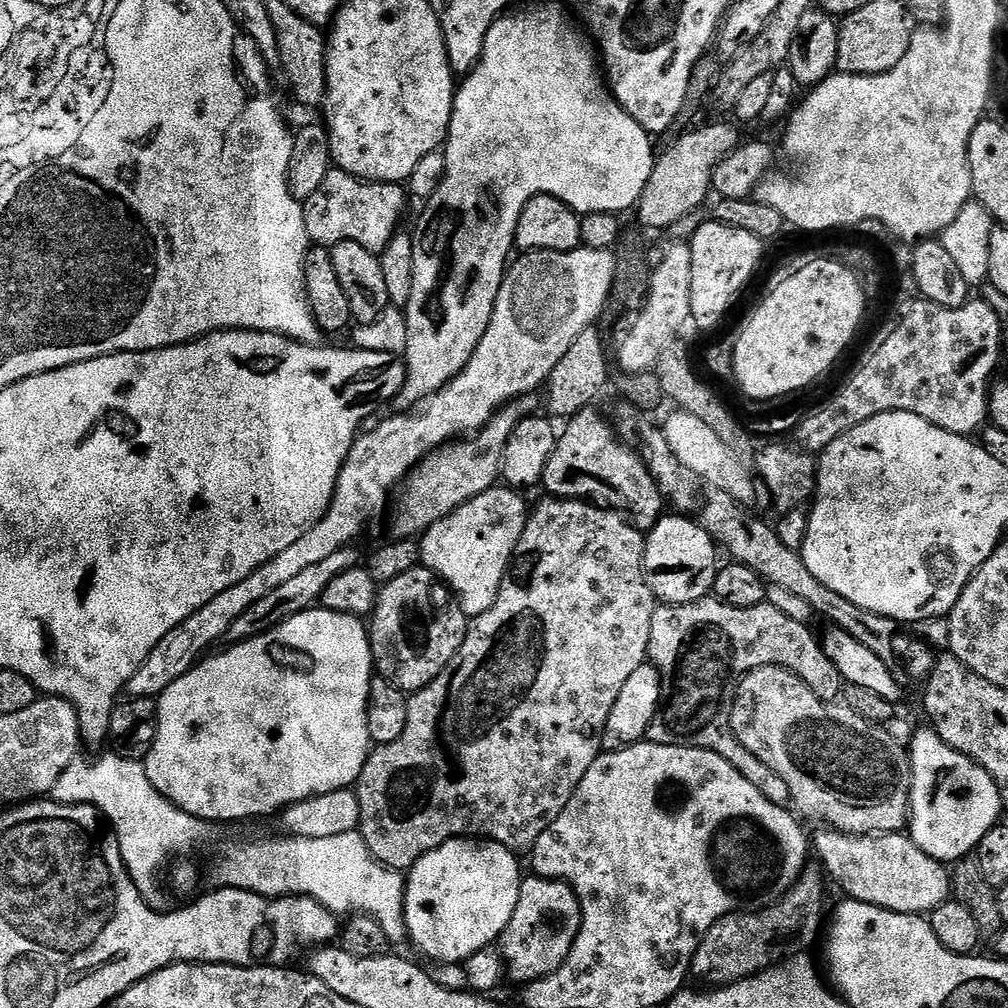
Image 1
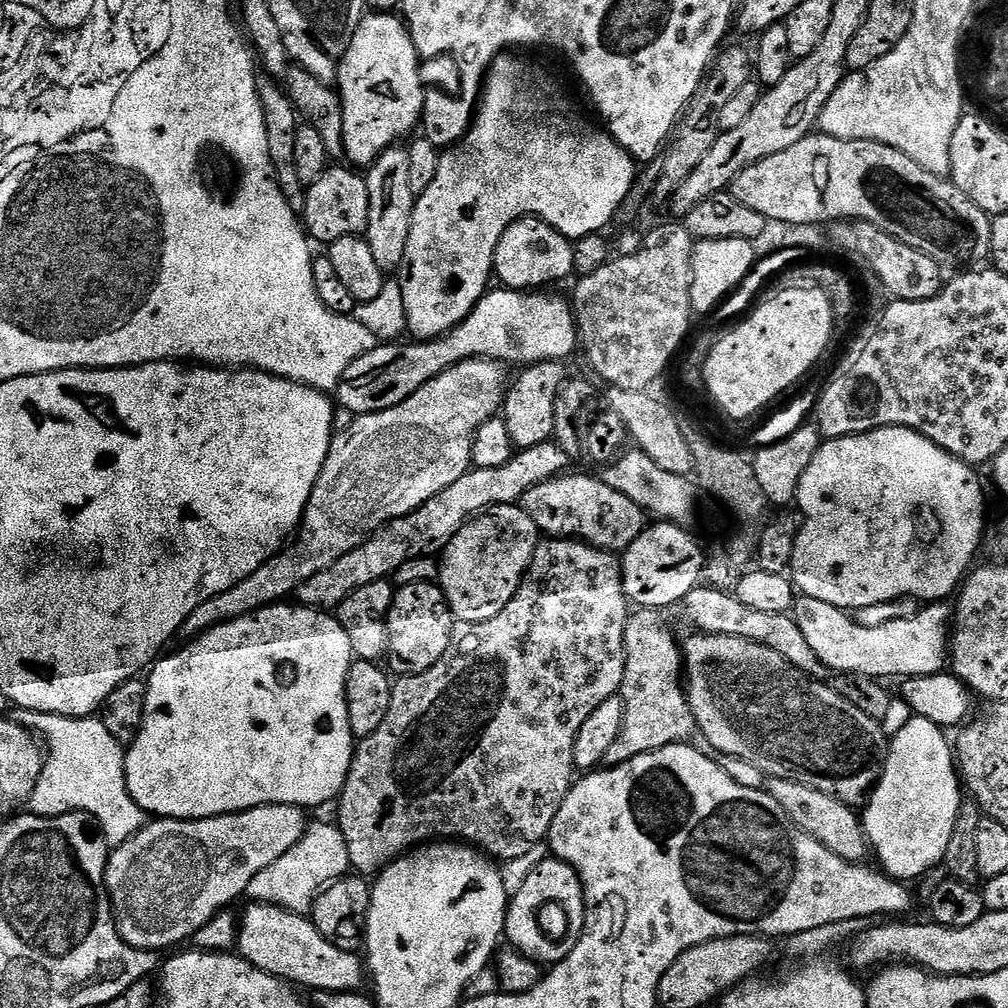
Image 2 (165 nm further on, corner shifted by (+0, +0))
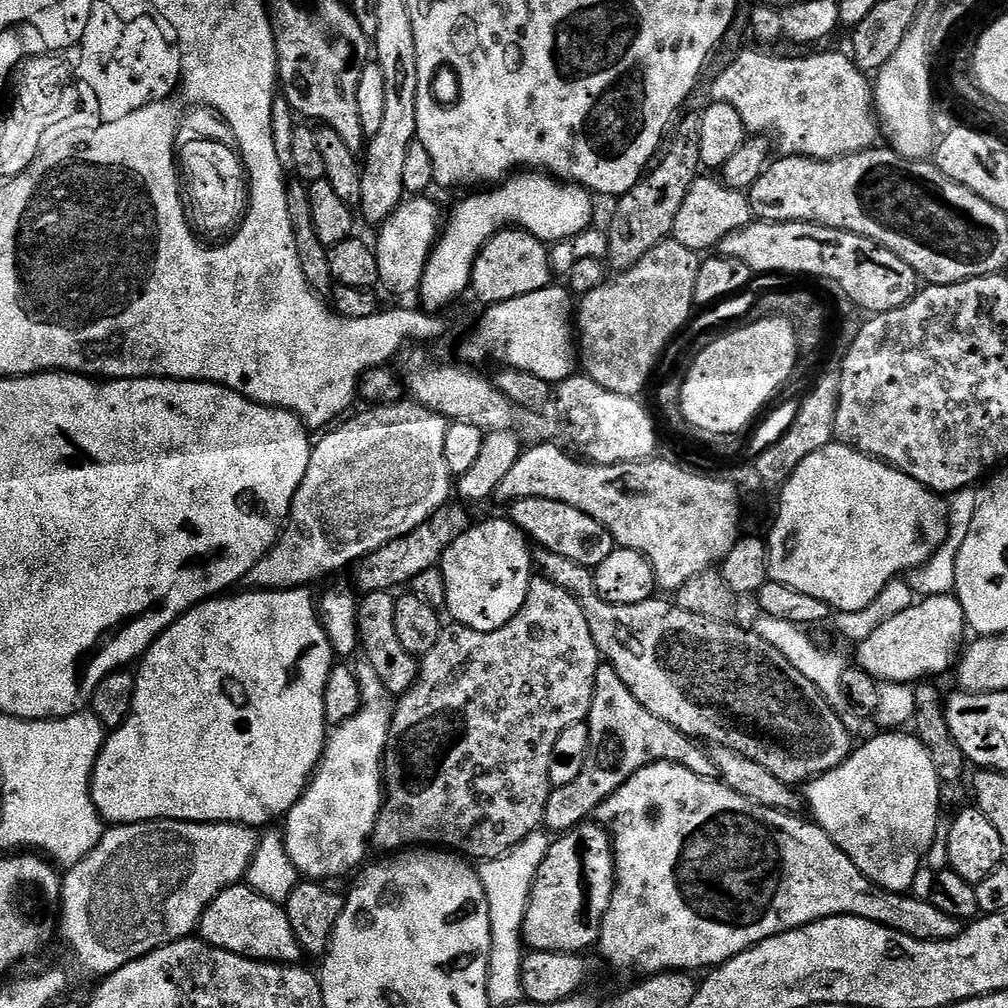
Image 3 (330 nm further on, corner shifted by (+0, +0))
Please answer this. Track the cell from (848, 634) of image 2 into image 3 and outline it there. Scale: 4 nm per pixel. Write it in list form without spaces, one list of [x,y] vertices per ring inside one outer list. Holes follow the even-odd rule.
[[[934,595],[923,597],[913,604],[909,610],[904,610],[895,618],[890,618],[882,626],[874,630],[870,637],[859,641],[857,665],[876,681],[893,684],[914,684],[929,678],[936,678],[938,674],[948,671],[957,663],[961,655],[964,634],[967,634],[967,620],[965,610],[957,597],[953,595]]]

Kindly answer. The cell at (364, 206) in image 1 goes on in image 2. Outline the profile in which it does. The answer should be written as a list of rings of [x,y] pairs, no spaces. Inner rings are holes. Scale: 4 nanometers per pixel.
[[[329,166],[318,178],[318,182],[307,185],[304,193],[302,223],[304,231],[317,245],[327,246],[338,242],[338,238],[367,233],[370,218],[370,190],[368,181],[351,167]]]

